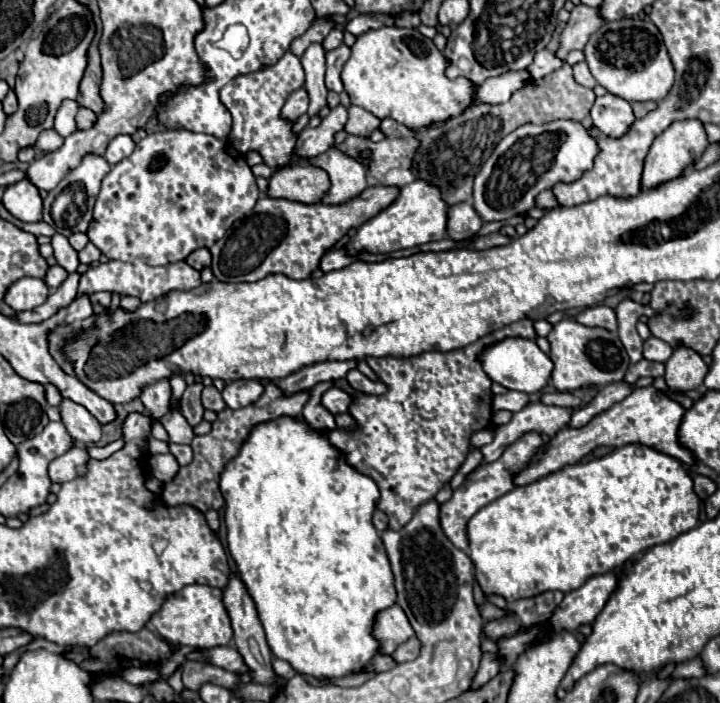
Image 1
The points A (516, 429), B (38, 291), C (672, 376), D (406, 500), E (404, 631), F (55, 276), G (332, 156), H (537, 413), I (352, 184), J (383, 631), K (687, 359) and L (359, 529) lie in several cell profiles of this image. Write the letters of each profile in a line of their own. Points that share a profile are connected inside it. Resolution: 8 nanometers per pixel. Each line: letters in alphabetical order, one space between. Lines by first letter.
A H
B
C K
D
E J
F
G I
L

